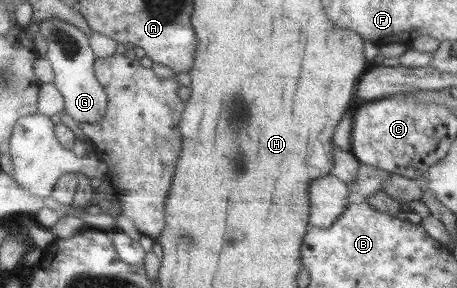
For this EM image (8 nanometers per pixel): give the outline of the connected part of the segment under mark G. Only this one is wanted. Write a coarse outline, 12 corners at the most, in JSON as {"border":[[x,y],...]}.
{"border":[[38,21],[72,125],[98,123],[107,95],[77,27]]}

